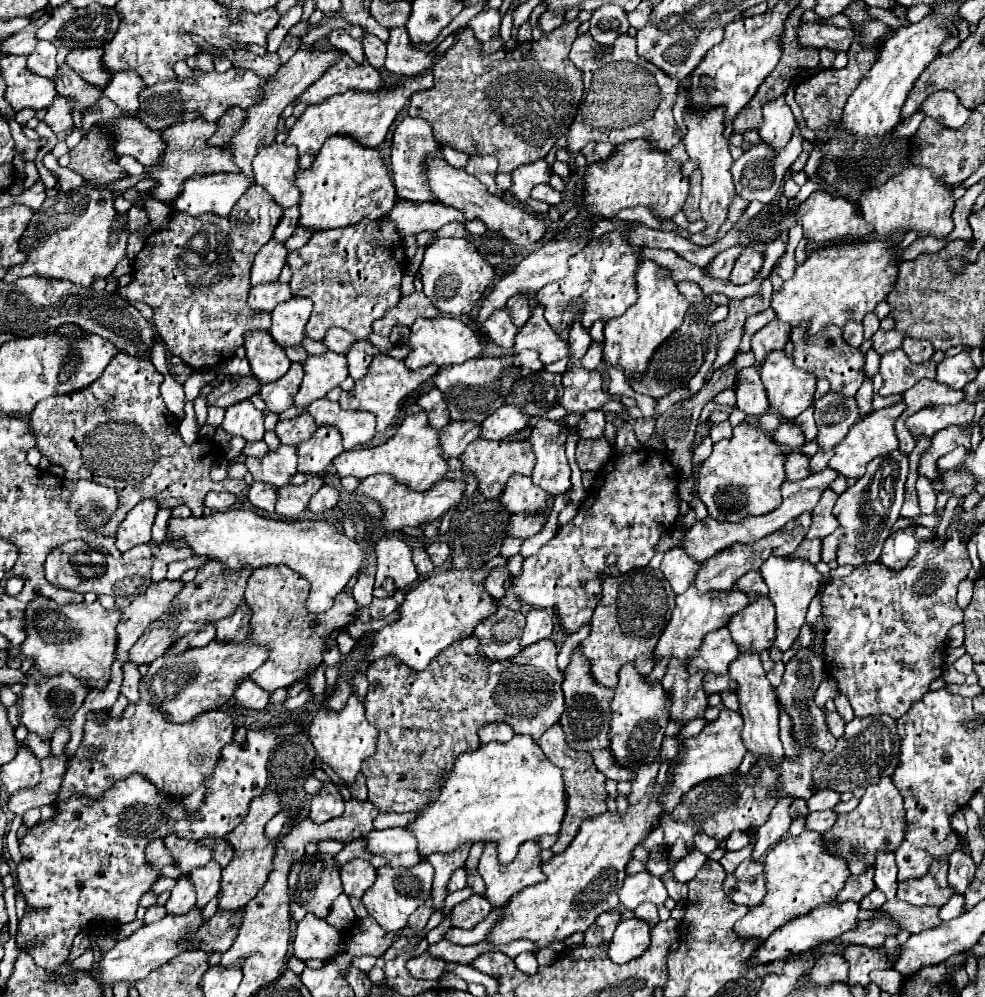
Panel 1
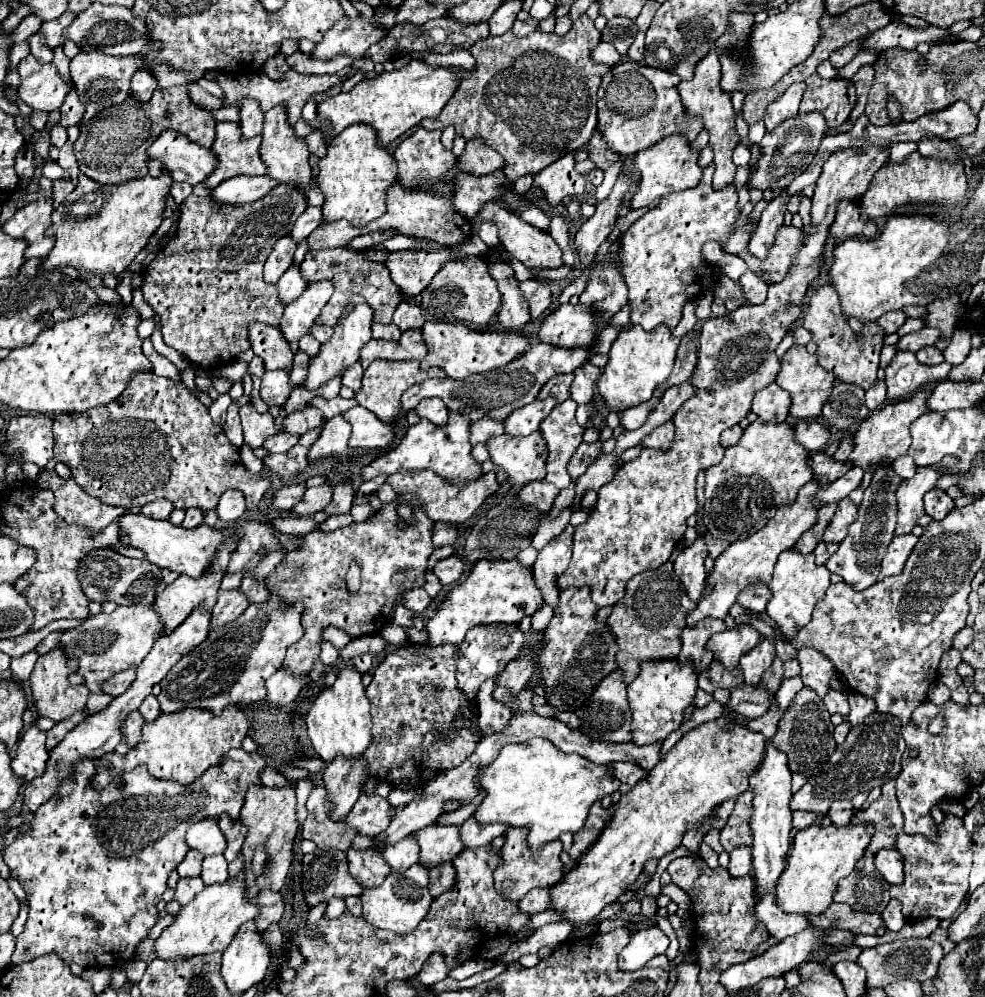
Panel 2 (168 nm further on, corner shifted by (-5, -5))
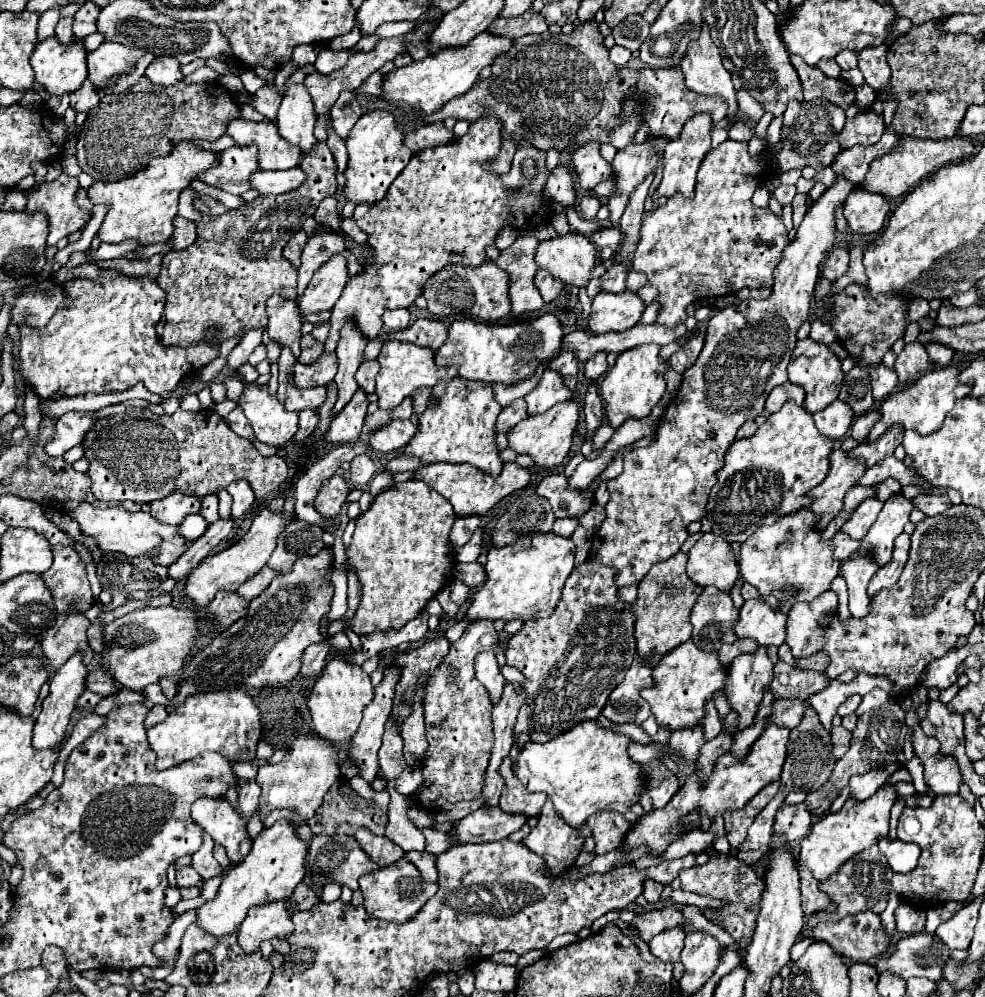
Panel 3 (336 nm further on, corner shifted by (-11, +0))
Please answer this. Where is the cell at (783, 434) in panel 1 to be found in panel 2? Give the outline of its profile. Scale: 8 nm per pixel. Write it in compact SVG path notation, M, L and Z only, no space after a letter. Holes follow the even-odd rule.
M801 422L795 426L795 440L809 452L821 450L829 442L829 430L819 422Z

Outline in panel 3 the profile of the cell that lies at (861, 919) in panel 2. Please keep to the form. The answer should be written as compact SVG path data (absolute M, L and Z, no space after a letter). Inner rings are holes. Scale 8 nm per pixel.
M797 861L795 867L799 867L799 877L801 877L799 881L801 881L801 907L803 907L803 913L809 917L811 913L817 913L825 907L829 909L829 899L823 891L819 893L819 883L811 875L811 871L807 871L807 867L803 867L799 861Z

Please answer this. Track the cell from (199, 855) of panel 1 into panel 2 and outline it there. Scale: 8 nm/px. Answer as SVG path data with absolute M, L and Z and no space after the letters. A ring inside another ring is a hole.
M207 818L207 820L193 824L187 830L187 844L191 850L201 852L203 856L223 854L223 850L227 848L225 836L221 834L217 826L217 818Z

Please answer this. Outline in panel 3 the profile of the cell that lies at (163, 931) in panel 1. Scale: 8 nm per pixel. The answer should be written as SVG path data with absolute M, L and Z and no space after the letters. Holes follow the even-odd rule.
M279 819L273 827L263 829L253 839L253 849L245 857L245 861L239 867L233 867L225 875L217 899L207 901L203 907L197 909L197 923L215 937L229 935L247 917L247 911L253 905L289 899L307 873L303 865L307 851L309 851L309 843L297 835L289 819Z

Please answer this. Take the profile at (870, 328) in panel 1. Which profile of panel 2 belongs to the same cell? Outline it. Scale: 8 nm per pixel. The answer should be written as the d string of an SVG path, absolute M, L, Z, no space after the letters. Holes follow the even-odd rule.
M897 310L897 312L887 312L887 314L883 314L883 316L877 318L875 322L877 322L887 334L891 334L891 332L895 332L895 330L905 322L905 318L907 318L907 316Z

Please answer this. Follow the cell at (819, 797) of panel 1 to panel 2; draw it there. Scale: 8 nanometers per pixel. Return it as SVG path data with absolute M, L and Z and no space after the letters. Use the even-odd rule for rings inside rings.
M795 812L793 814L793 828L795 830L803 830L807 826L819 824L823 820L825 814L817 814L817 812Z

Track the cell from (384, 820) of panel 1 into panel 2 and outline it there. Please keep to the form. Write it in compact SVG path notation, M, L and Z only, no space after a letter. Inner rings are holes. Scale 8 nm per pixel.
M479 794L479 796L475 798L475 802L471 802L471 804L467 804L467 806L461 806L461 808L457 808L457 810L453 810L453 812L441 814L441 816L437 818L437 824L439 824L439 826L449 826L449 824L461 826L461 824L475 812L475 808L481 804L481 800L483 800L483 794Z

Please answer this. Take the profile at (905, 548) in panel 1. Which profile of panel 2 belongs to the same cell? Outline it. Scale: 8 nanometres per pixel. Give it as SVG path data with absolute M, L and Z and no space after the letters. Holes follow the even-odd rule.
M913 534L895 536L889 544L887 556L881 562L881 578L895 576L897 572L901 572L901 568L905 566L905 560L909 558L909 552L913 550L915 544L917 544L917 536L913 536Z

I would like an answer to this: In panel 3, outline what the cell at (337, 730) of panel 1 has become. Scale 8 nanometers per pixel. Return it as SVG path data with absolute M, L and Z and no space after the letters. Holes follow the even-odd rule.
M335 655L319 675L317 683L311 689L307 707L313 719L315 731L333 743L343 743L349 741L351 735L355 735L359 723L361 723L361 713L363 709L371 703L373 699L373 685L369 681L369 675L355 663L349 663L343 655Z

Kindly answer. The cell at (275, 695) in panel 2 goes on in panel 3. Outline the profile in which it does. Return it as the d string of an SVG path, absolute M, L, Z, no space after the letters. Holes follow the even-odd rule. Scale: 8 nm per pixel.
M327 635L321 643L315 643L315 645L309 645L303 653L303 667L297 675L297 679L301 677L313 677L313 675L319 675L319 671L323 671L325 667L325 661L327 661L327 653L329 653L331 645L327 641Z

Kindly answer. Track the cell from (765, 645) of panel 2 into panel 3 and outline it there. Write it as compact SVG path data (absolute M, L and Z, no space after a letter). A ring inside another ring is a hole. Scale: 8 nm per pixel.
M759 647L751 655L739 655L729 667L725 695L731 711L739 715L737 729L743 731L753 725L759 711L763 691L773 681L773 663L767 657L765 647Z

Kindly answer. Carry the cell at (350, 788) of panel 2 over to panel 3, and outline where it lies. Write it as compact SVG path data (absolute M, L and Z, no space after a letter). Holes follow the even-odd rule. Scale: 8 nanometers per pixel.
M385 667L383 681L375 687L375 697L363 711L363 721L355 733L349 749L349 757L361 767L361 777L371 783L375 779L379 761L377 751L381 747L383 725L391 715L391 703L395 697L395 683L399 683L399 671L395 667Z

